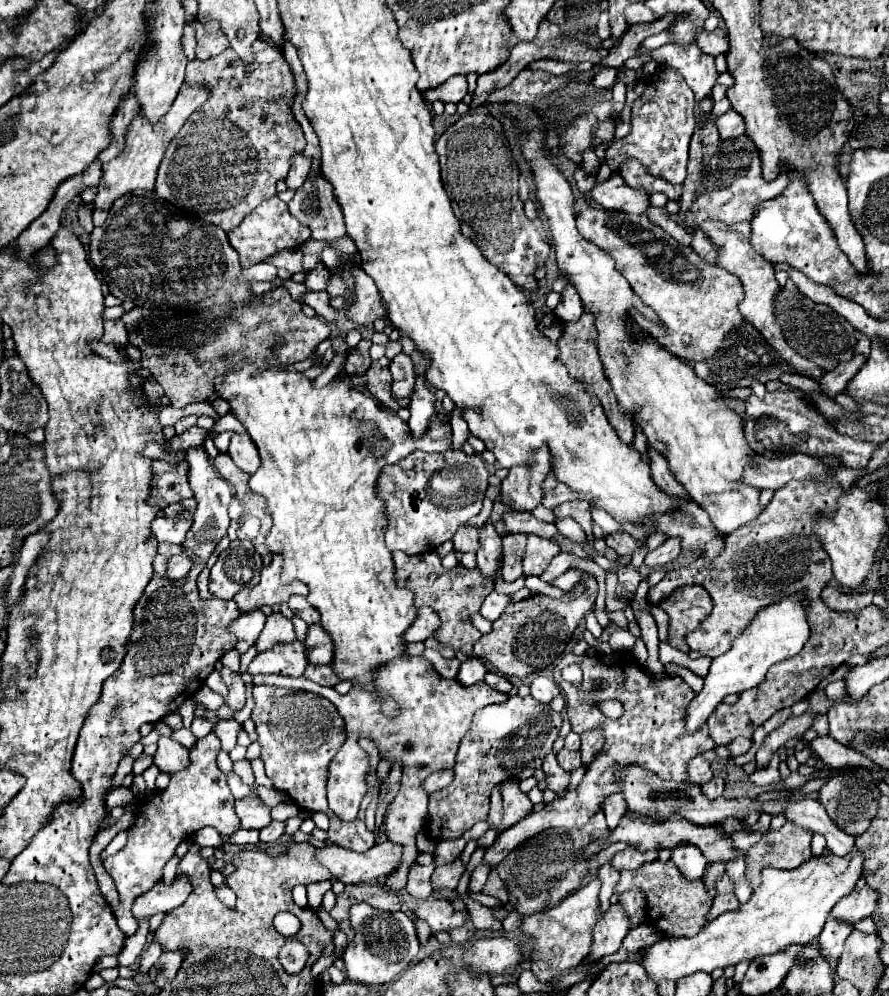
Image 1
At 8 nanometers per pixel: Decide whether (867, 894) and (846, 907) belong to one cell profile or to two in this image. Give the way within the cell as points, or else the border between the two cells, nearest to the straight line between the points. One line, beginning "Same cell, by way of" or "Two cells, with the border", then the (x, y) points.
Same cell, by way of (862, 902)

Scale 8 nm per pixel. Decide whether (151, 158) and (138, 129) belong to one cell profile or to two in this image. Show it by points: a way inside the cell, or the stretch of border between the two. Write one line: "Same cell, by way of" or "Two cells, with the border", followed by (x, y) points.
Same cell, by way of (151, 142)

